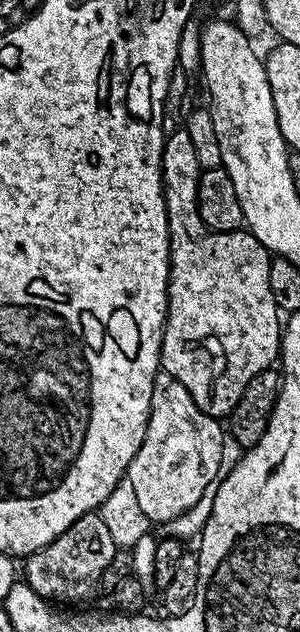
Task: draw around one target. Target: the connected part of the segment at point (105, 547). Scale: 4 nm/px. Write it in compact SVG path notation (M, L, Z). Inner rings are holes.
M98 512L86 513L81 515L81 519L73 522L65 532L57 535L57 539L53 539L53 543L30 554L24 560L27 562L21 565L21 573L22 576L23 573L27 576L24 577L25 584L33 591L37 591L37 595L41 595L46 601L79 601L91 588L94 590L98 586L99 580L103 578L105 567L109 567L116 551L117 546L113 543L113 535L109 535L109 527L105 527L105 519L101 519Z

